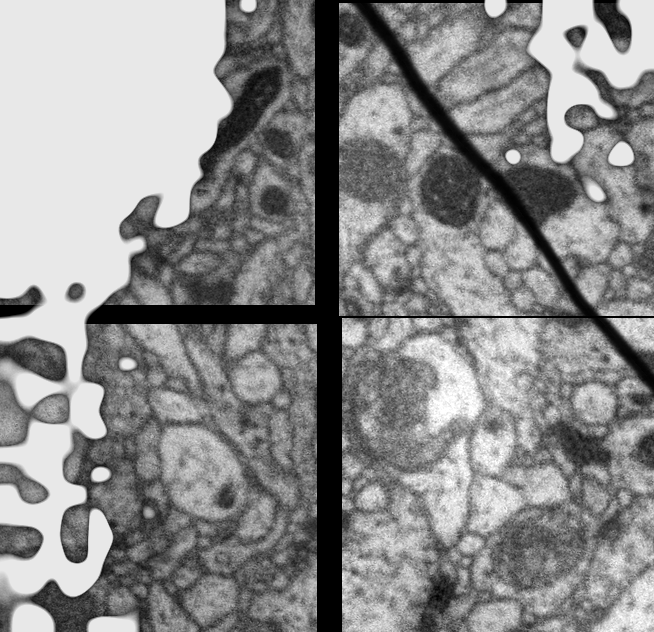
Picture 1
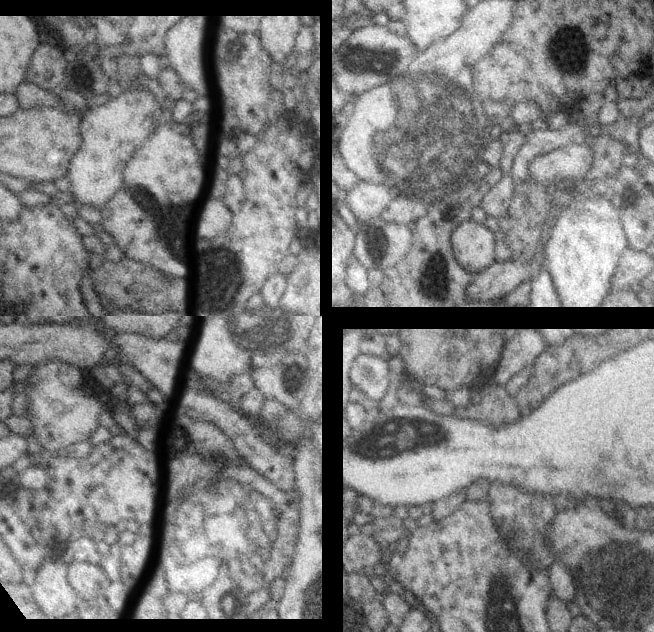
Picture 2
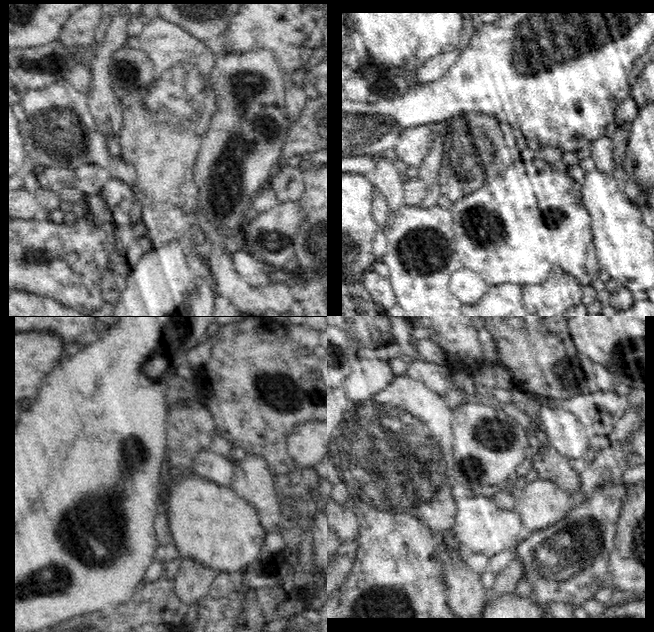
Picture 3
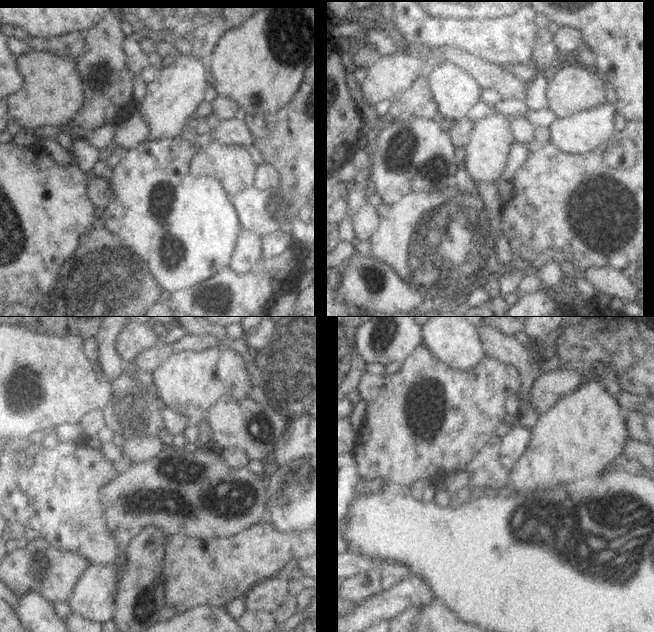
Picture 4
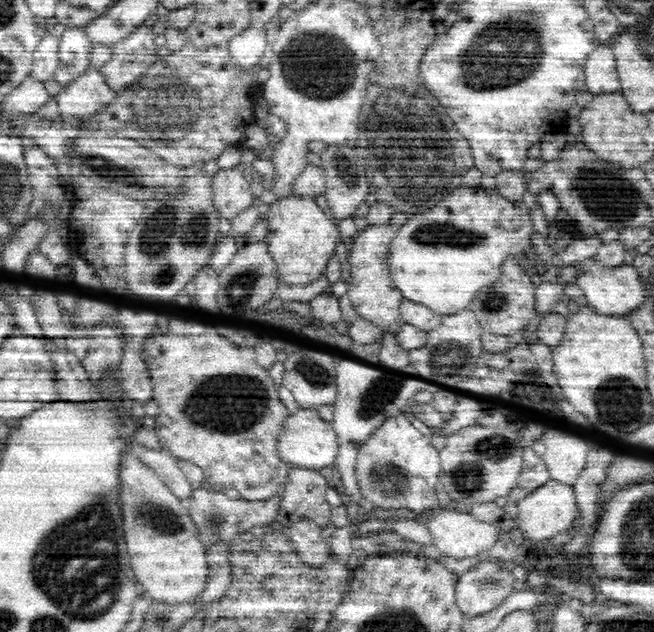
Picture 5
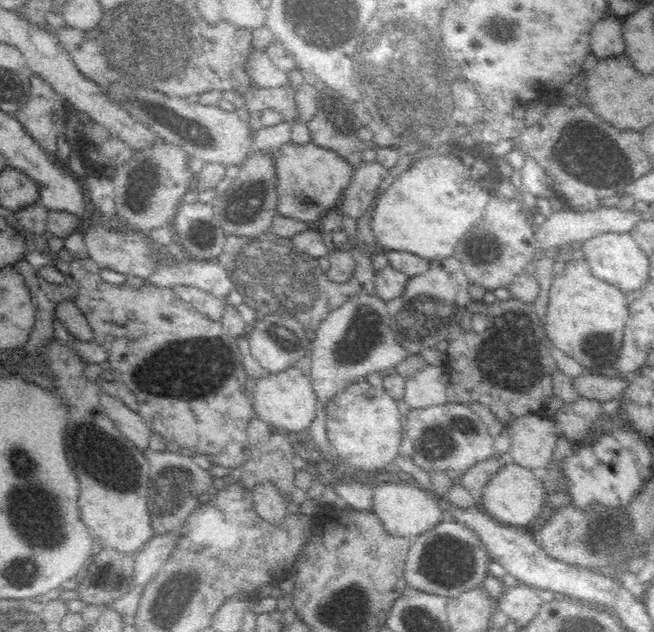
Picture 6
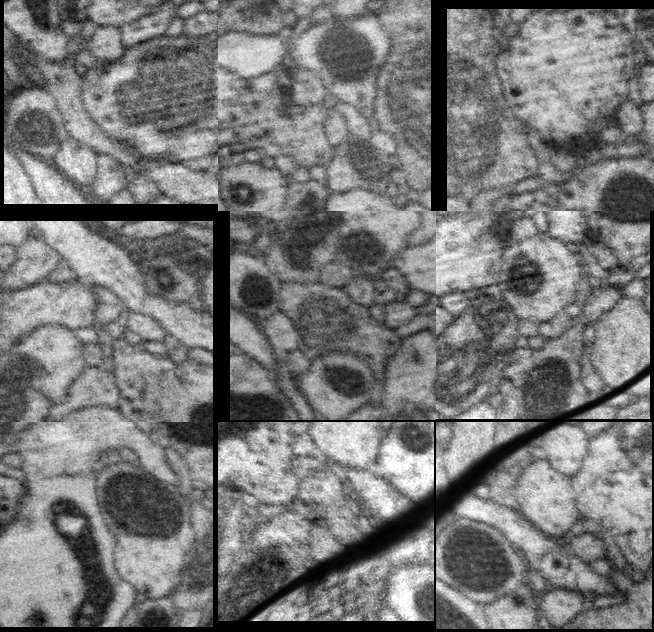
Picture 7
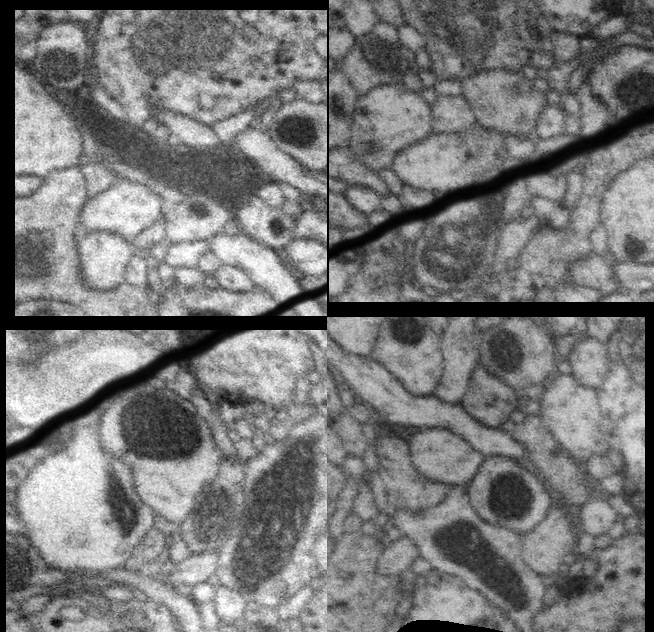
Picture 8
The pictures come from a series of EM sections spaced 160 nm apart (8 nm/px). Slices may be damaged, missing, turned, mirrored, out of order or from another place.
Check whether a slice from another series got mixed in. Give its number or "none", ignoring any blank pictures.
none

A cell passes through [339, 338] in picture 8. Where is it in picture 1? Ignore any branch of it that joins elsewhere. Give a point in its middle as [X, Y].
[255, 380]

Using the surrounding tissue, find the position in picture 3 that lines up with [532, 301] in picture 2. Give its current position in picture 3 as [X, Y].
[219, 466]

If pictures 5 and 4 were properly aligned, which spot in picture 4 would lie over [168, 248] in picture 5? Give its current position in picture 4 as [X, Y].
[220, 500]

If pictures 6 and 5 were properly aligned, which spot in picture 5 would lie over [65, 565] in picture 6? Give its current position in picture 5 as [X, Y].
[110, 621]

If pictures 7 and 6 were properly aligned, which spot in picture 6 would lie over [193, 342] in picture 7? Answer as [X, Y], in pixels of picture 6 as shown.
[154, 275]

